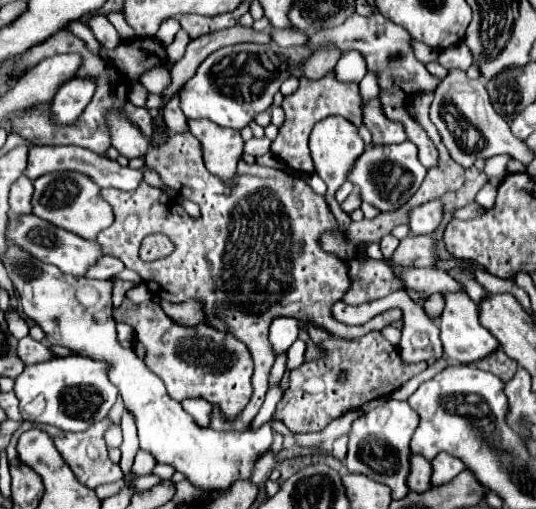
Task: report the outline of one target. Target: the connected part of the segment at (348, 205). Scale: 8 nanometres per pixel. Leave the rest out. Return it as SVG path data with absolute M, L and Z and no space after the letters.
M352 192L342 204L340 204L341 209L348 215L352 213L355 209L360 208L362 200L358 192Z

